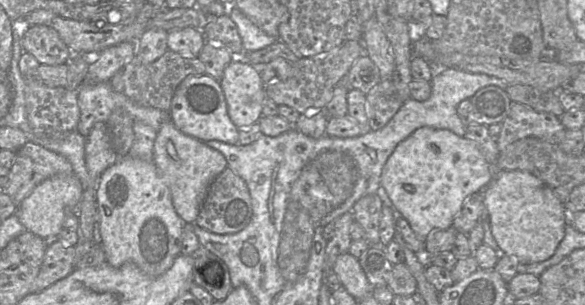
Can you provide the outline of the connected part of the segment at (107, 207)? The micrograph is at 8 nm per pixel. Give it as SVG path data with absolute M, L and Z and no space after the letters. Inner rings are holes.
M121 157L100 175L96 203L102 247L111 266L120 267L132 262L147 275L158 277L181 254L182 231L186 222L175 211L170 189L153 161Z

